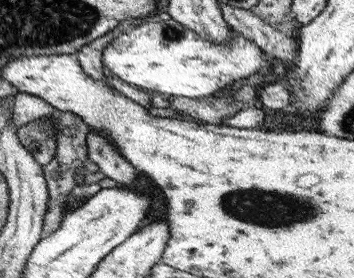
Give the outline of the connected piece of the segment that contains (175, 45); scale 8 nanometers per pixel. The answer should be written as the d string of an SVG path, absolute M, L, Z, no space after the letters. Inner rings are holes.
M158 18L148 20L136 27L127 26L120 35L110 40L102 49L102 66L110 70L114 76L118 76L120 80L124 80L124 82L135 87L149 88L156 93L186 98L216 95L226 86L231 86L235 82L240 84L251 76L256 76L254 74L258 74L260 69L261 72L265 73L270 70L270 64L265 60L260 49L237 34L234 28L230 27L230 31L231 40L225 43L224 47L218 47L208 40L203 40L193 31L184 29L175 20Z

